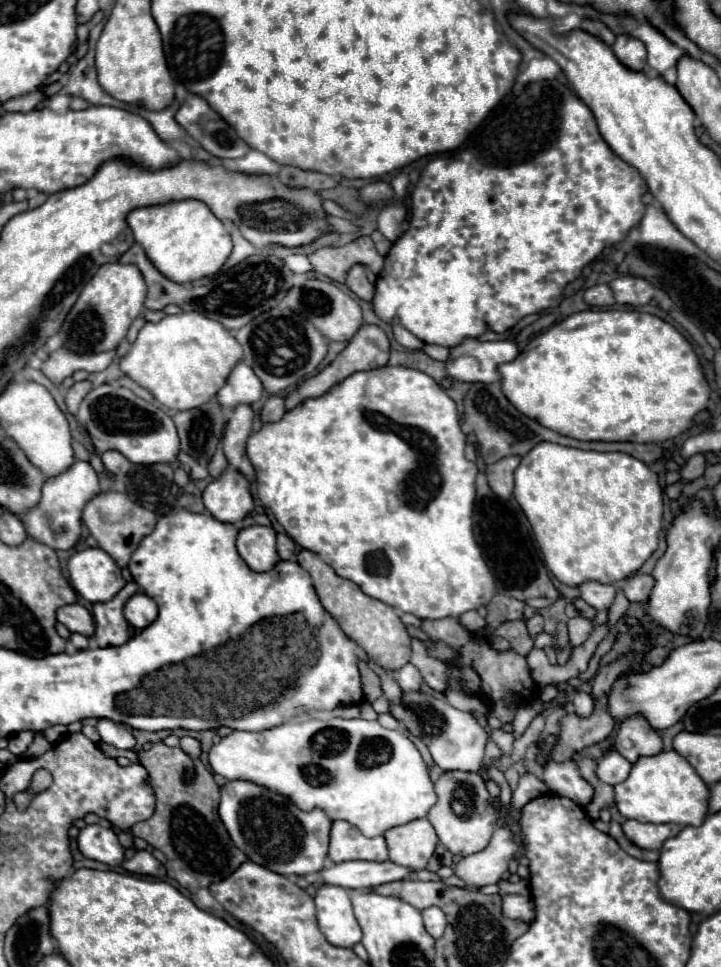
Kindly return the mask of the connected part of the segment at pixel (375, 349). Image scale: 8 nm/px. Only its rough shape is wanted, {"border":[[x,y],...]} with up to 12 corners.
{"border":[[363,325],[321,373],[285,397],[285,411],[357,371],[385,367],[389,339]]}

